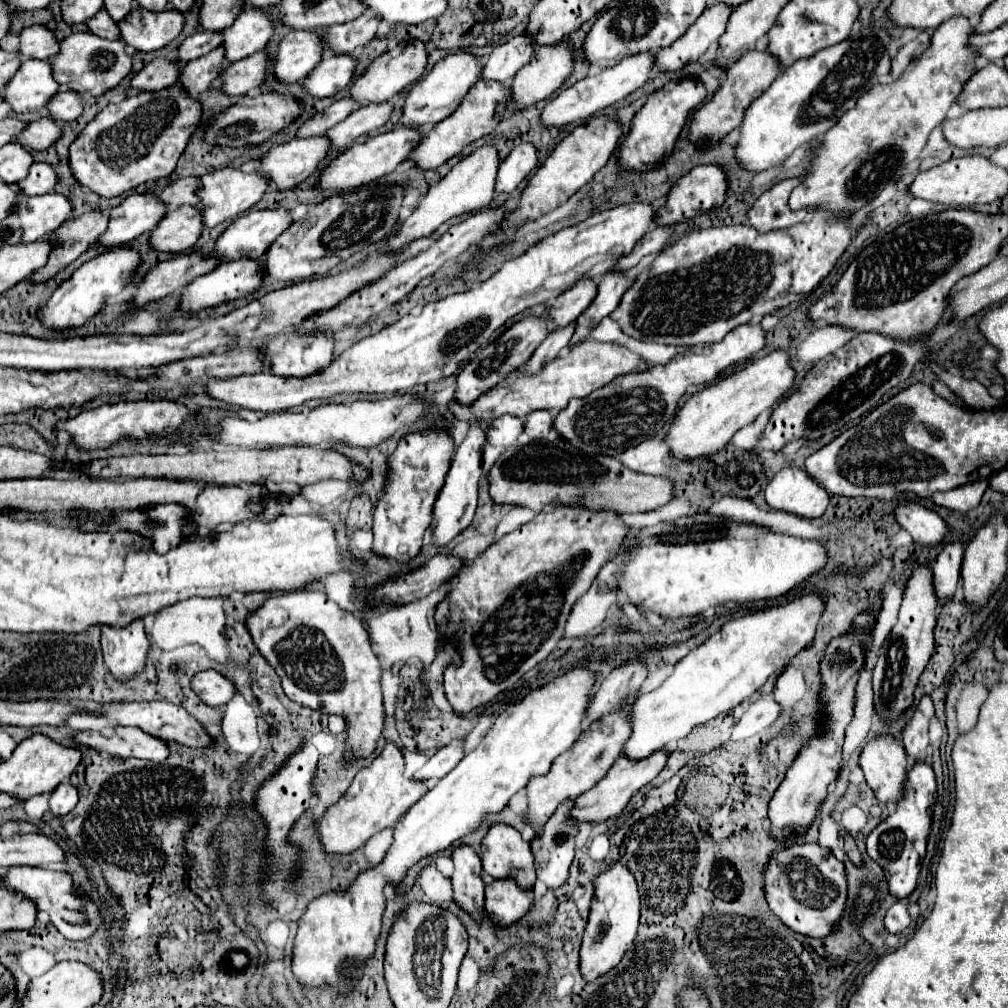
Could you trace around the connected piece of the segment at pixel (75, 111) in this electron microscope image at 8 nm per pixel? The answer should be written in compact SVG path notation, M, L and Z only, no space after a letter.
M64 89L58 91L56 97L50 101L50 117L56 121L70 123L78 119L84 111L84 95L78 95L76 91Z

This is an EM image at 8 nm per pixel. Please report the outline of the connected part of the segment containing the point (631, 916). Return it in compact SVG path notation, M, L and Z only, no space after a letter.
M620 861L610 863L606 871L594 877L592 885L594 885L594 899L590 905L590 915L580 947L580 973L586 983L606 975L622 961L622 955L632 947L632 941L636 939L638 917L640 917L638 915L640 895L638 895L636 879L624 863Z

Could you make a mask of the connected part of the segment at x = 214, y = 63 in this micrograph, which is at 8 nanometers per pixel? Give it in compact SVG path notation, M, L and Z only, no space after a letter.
M218 47L208 55L182 65L180 81L190 95L200 95L212 87L212 83L224 71L224 65L226 57L222 55L222 47Z

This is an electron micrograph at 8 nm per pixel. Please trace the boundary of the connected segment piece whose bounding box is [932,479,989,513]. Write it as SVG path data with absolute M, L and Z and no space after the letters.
M987 479L974 481L973 483L966 483L962 487L944 491L944 493L936 493L936 495L932 495L932 501L936 505L946 507L946 509L954 509L954 511L966 513L968 509L972 509L972 507L978 505L978 501L981 501L988 487L989 481Z

